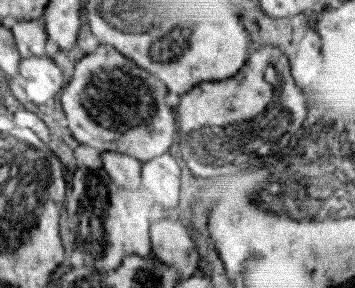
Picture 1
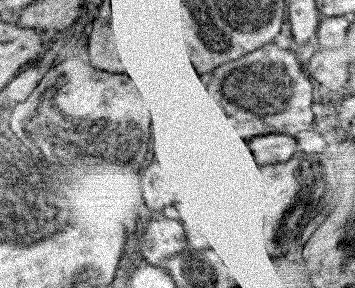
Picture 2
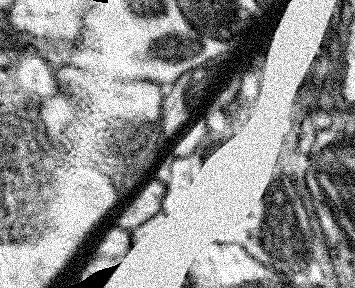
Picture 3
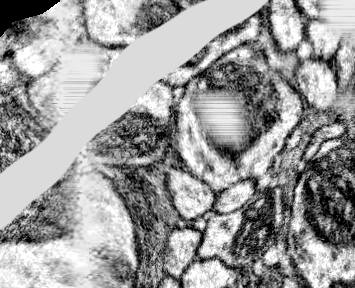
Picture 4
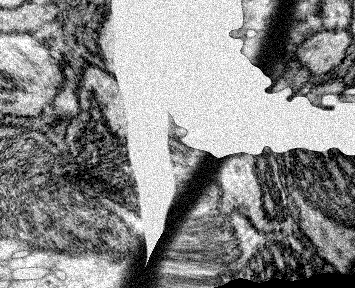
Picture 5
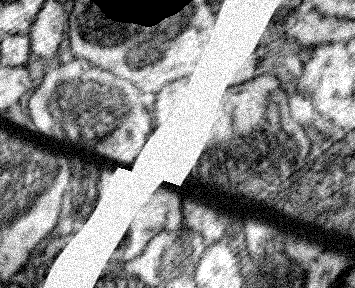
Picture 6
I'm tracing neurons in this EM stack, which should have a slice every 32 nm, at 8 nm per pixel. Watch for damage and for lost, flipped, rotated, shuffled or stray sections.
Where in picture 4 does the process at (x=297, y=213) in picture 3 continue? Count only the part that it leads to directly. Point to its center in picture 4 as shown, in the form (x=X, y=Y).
(x=244, y=232)

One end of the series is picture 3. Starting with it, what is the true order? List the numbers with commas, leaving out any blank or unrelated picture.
3, 4, 1, 2, 6, 5

